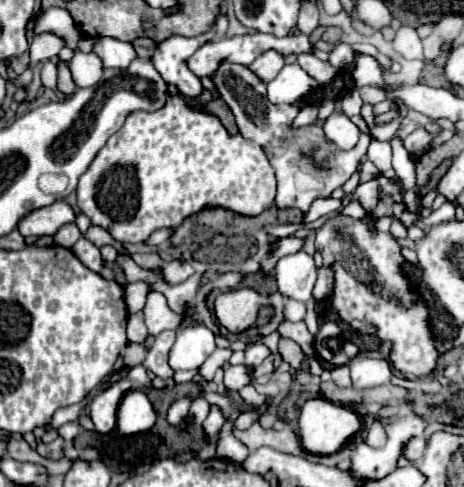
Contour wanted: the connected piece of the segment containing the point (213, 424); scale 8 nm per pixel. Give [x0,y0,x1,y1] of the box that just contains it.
[204,407,224,435]

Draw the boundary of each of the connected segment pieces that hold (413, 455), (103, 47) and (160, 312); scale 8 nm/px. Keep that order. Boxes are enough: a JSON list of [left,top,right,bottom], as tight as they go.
[[404,437,426,463],[92,37,136,69],[144,291,180,335]]

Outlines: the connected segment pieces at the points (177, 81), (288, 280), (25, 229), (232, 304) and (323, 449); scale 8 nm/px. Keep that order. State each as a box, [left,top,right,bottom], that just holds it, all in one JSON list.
[[152,29,214,97],[274,251,316,301],[18,201,76,237],[214,289,268,333],[298,399,362,455]]

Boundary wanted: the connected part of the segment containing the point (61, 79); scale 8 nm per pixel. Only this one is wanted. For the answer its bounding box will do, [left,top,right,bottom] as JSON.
[58,63,76,95]

